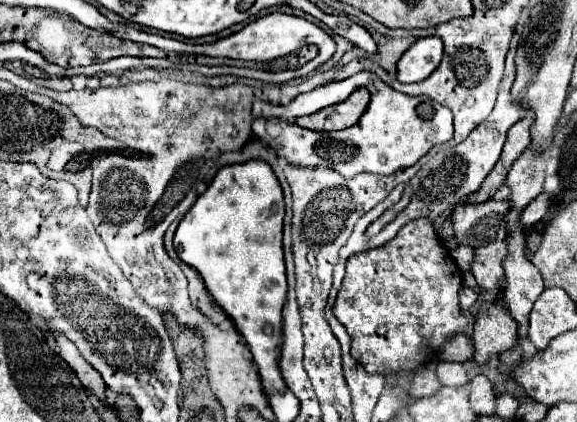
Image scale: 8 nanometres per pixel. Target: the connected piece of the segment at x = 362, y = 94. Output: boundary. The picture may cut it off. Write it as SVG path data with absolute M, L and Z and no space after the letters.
M357 89L353 91L343 103L325 107L313 115L299 117L295 123L305 129L313 131L337 131L337 129L347 129L359 121L359 117L365 113L369 105L369 91L367 89Z

